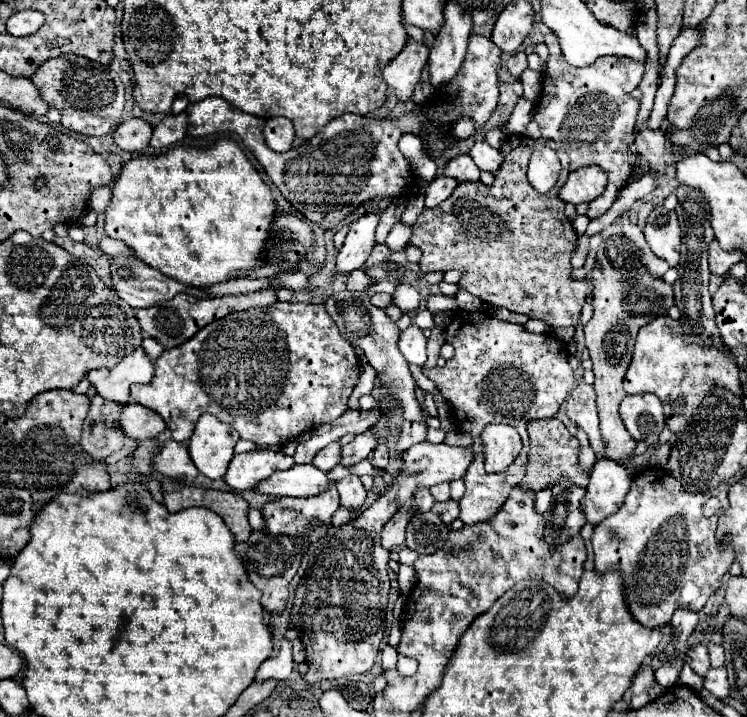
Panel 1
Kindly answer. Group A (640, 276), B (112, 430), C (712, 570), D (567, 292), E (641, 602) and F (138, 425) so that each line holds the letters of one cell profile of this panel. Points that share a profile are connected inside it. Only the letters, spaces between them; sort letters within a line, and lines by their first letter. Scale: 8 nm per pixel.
A
B
C E
D
F

